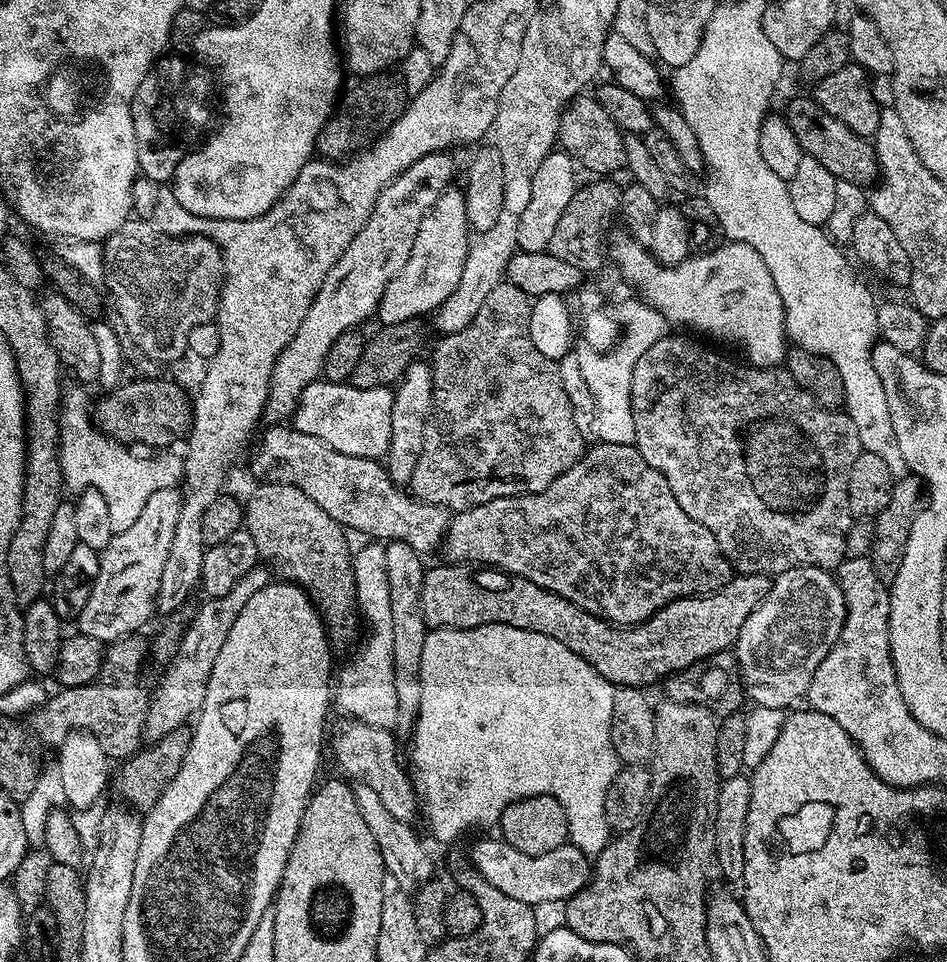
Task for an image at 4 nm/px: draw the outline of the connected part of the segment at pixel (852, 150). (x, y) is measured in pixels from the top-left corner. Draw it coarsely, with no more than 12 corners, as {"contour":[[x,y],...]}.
{"contour":[[811,95],[788,104],[803,155],[837,180],[872,186],[876,149]]}

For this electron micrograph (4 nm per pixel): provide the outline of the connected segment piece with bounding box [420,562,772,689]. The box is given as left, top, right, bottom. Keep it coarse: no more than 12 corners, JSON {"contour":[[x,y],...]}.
{"contour":[[444,562],[429,629],[546,634],[613,686],[643,689],[731,649],[772,580],[617,626],[499,568]]}

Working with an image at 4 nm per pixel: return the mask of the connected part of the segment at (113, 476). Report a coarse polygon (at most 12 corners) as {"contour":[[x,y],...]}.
{"contour":[[80,388],[63,393],[65,489],[96,488],[130,525],[183,463],[143,460],[94,423]]}

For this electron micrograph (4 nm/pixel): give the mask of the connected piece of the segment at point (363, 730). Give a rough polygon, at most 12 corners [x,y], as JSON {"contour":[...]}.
{"contour":[[344,722],[331,737],[343,775],[411,825],[418,799],[386,728]]}

